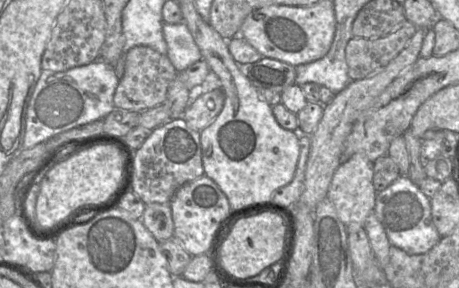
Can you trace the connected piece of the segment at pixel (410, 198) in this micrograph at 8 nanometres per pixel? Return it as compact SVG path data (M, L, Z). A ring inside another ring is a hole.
M399 176L385 190L377 192L373 213L384 227L390 244L410 255L426 253L441 239L432 220L430 199L408 176Z

